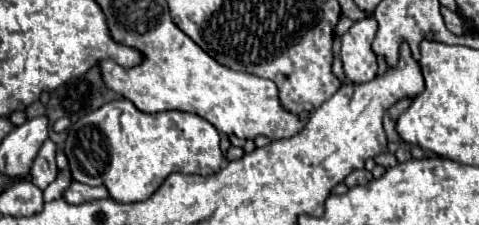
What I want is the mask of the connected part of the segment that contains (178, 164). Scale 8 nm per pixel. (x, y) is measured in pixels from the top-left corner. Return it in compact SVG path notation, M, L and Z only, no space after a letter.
M113 100L79 118L67 132L65 156L69 158L69 170L77 182L89 186L107 186L111 198L117 202L141 202L149 198L173 172L211 176L221 168L223 160L219 150L219 132L205 118L175 110L145 114L139 112L129 100Z

